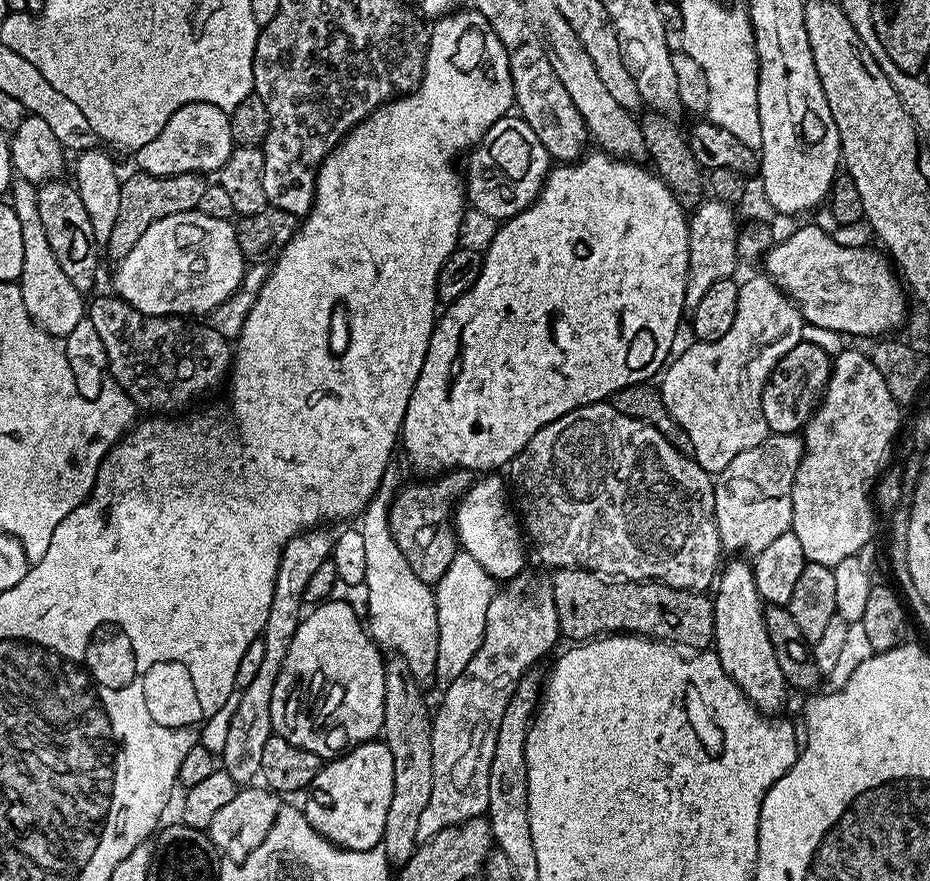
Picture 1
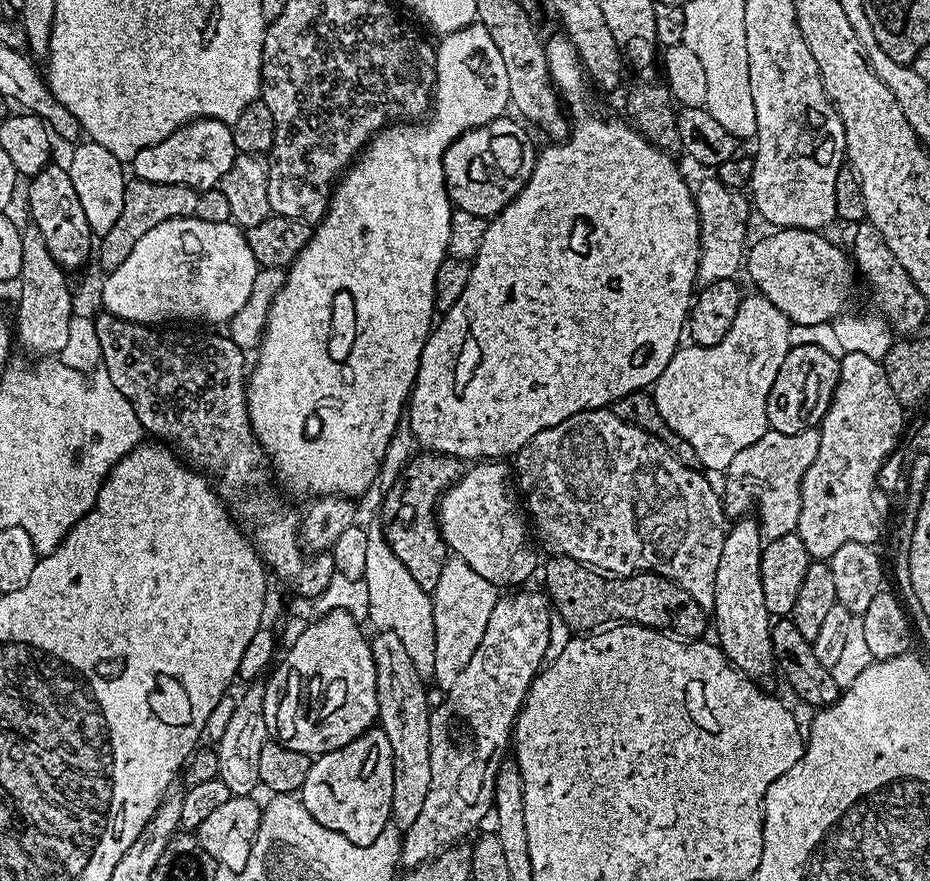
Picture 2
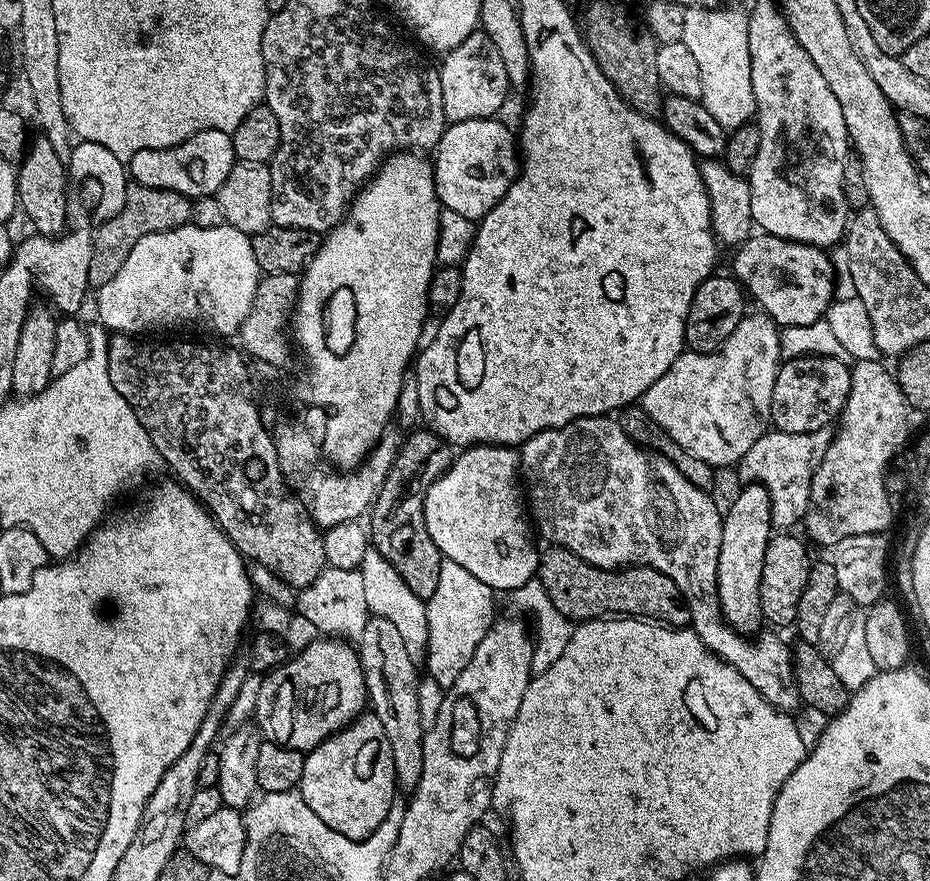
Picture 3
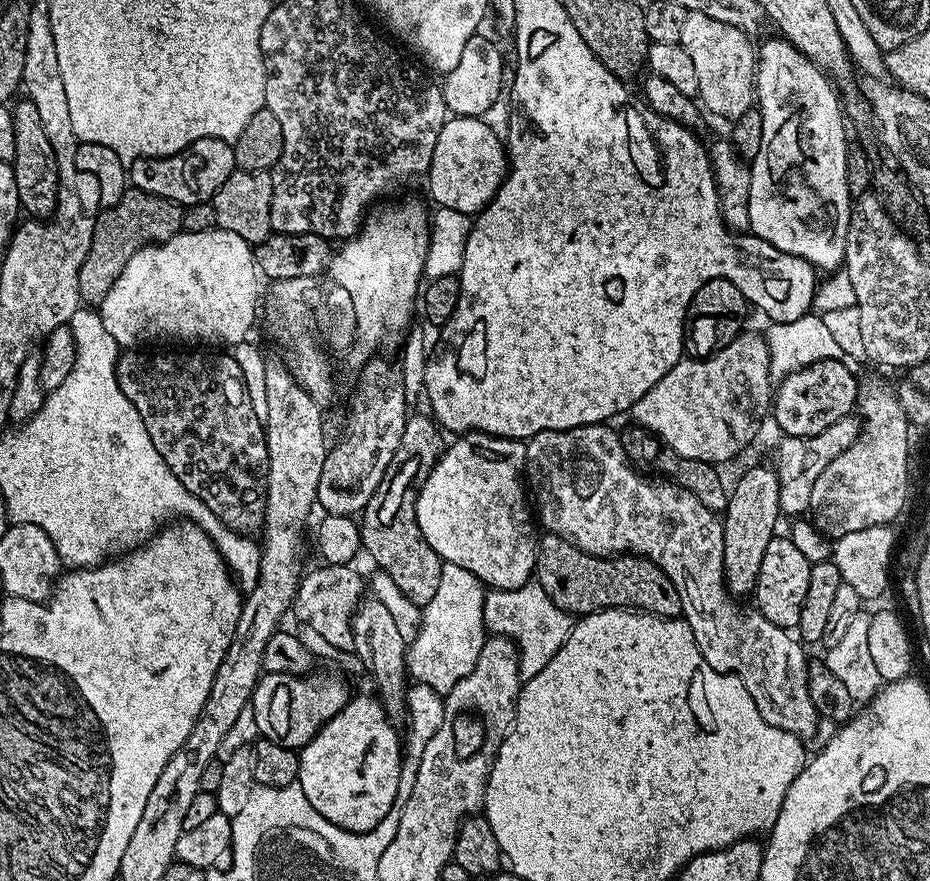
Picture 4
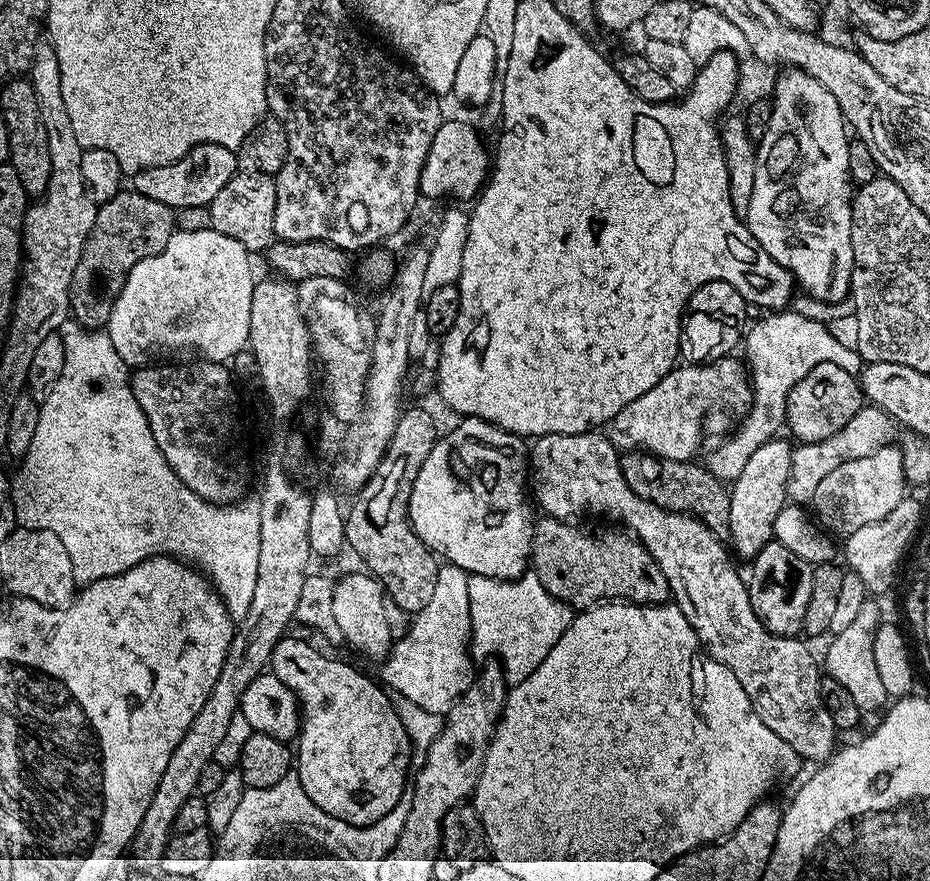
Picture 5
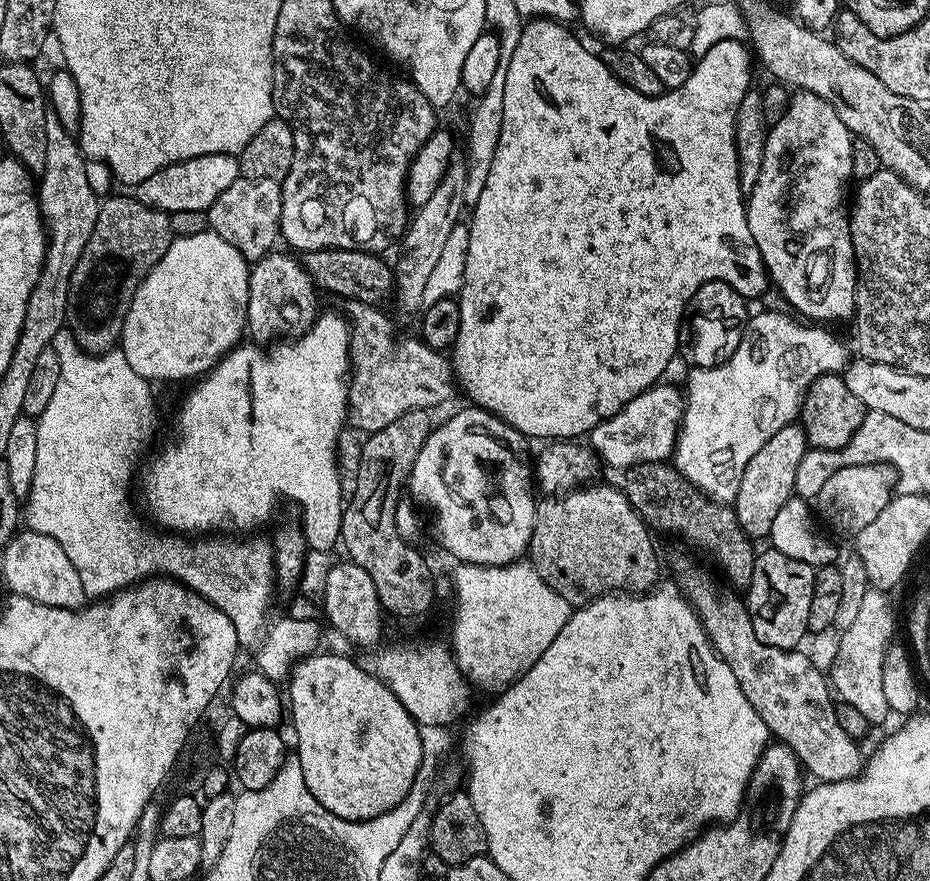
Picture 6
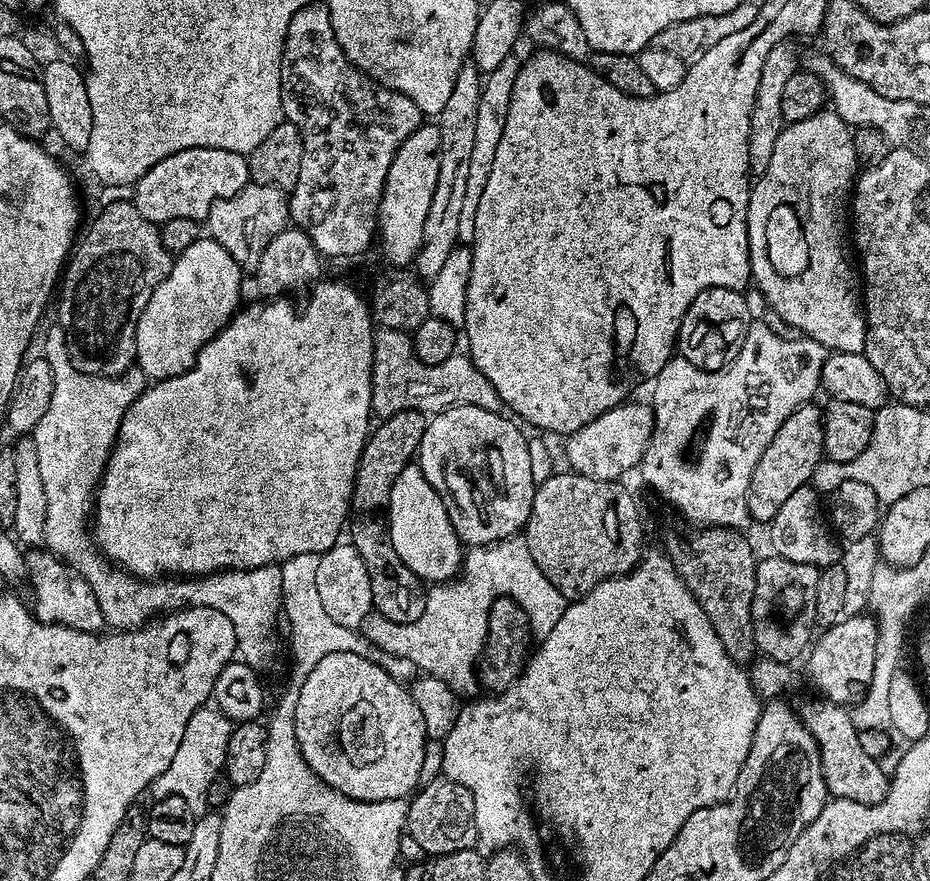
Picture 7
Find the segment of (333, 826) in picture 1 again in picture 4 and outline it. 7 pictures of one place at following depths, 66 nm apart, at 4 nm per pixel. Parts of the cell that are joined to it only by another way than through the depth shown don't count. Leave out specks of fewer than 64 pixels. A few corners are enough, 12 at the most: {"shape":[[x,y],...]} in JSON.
{"shape":[[353,695],[305,748],[298,786],[334,826],[397,807],[402,736]]}

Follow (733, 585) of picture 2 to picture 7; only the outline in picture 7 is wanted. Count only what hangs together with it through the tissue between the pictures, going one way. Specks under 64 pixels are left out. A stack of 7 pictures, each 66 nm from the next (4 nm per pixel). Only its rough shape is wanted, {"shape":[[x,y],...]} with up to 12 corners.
{"shape":[[809,402],[778,426],[754,466],[748,515],[770,522],[824,456]]}

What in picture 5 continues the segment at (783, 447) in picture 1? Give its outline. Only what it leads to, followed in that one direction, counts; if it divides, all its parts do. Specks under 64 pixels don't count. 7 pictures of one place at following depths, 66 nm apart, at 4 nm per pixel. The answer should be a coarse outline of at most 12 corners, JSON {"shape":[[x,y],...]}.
{"shape":[[865,406],[850,422],[792,450],[788,500],[811,505],[842,462],[889,447],[892,417]]}

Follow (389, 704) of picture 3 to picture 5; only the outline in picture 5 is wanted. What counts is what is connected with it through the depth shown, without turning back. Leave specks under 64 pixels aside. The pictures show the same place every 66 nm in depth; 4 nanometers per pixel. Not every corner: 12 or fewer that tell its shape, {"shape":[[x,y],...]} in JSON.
{"shape":[[367,571],[335,581],[343,643],[376,662],[391,651],[384,585]]}

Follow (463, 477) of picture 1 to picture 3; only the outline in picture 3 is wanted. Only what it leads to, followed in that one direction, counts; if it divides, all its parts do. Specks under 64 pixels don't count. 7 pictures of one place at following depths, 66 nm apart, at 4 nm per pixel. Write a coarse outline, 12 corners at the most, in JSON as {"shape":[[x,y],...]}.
{"shape":[[412,430],[372,501],[370,544],[427,601],[442,559],[424,495],[453,445]]}

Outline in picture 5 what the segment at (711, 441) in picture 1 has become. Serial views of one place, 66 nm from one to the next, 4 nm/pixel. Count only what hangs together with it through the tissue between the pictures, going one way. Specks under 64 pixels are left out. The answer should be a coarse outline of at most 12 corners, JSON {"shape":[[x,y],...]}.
{"shape":[[743,359],[677,366],[612,419],[620,450],[691,461],[752,406]]}

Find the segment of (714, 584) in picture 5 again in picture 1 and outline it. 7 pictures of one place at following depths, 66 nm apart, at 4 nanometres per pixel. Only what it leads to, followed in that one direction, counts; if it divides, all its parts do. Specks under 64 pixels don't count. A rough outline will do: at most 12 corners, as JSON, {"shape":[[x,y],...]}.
{"shape":[[587,404],[513,458],[549,569],[707,593],[716,485]]}

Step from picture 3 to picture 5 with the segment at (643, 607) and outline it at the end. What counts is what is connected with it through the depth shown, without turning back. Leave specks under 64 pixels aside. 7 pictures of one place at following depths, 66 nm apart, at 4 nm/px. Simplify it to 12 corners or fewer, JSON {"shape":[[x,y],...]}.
{"shape":[[535,521],[531,571],[573,610],[669,603],[631,532]]}

